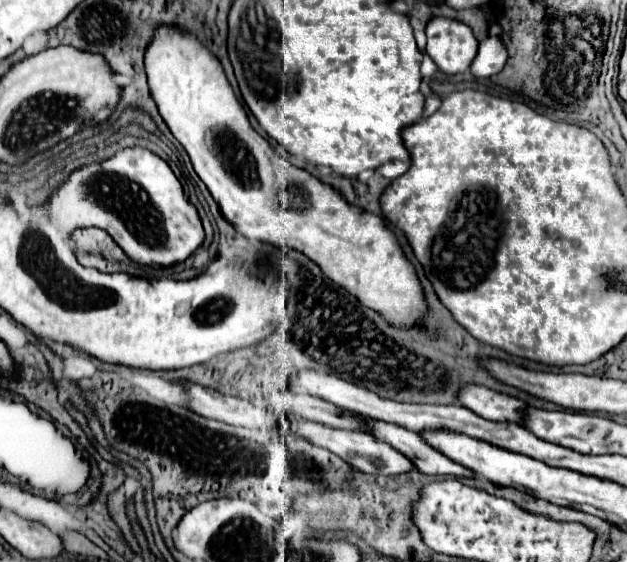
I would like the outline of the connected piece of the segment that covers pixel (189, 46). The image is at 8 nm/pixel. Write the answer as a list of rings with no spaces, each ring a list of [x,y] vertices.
[[[156,27],[148,53],[144,55],[150,95],[158,105],[158,113],[182,143],[198,177],[206,183],[214,201],[220,205],[224,217],[234,225],[238,233],[248,239],[264,243],[286,245],[294,251],[304,253],[314,261],[320,271],[350,295],[356,295],[364,307],[384,315],[384,321],[392,327],[420,327],[428,315],[428,301],[424,297],[422,283],[416,275],[414,265],[406,259],[396,235],[386,227],[384,219],[368,213],[360,207],[346,203],[340,191],[318,181],[308,171],[294,167],[286,161],[262,135],[258,135],[248,121],[248,115],[236,99],[220,61],[208,51],[200,39],[184,35],[184,31],[168,31],[168,27]]]

